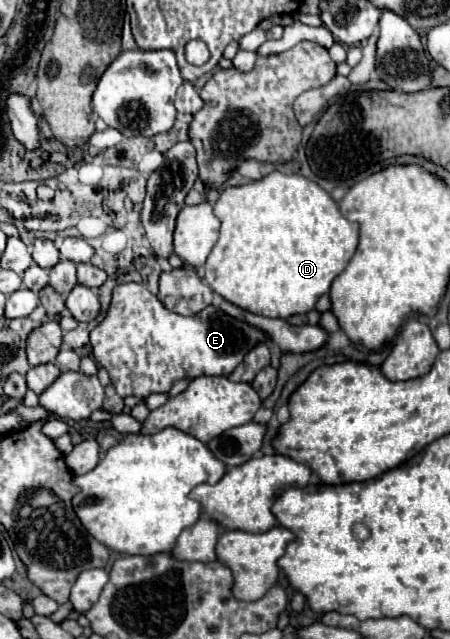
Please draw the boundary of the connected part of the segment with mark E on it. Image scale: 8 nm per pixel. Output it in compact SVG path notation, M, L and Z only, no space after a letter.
M128 282L118 284L112 290L112 300L104 320L90 332L90 346L96 362L108 370L112 386L122 398L148 398L154 392L168 392L172 384L182 378L230 376L230 372L244 360L244 356L264 338L266 336L258 328L252 328L250 324L228 316L216 306L208 306L194 316L180 316L176 312L170 312L152 292L148 292L148 288L136 282Z

